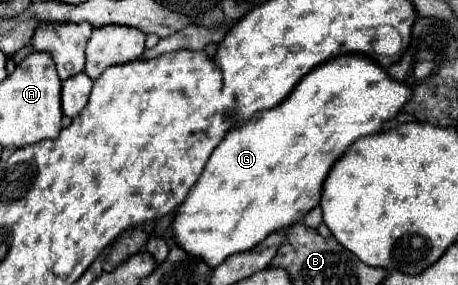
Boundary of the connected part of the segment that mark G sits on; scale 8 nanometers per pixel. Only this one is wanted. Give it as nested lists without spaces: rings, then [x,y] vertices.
[[[347,55],[347,59],[335,59],[335,63],[315,67],[315,71],[307,73],[299,87],[279,103],[279,107],[261,111],[255,119],[239,123],[215,147],[197,183],[187,193],[183,205],[175,211],[171,239],[185,249],[187,255],[201,259],[215,269],[229,255],[249,251],[271,233],[291,227],[291,223],[301,221],[319,205],[321,187],[329,167],[333,167],[345,149],[359,137],[377,133],[381,125],[393,119],[409,99],[411,89],[403,83],[393,83],[381,67],[375,67],[373,59],[355,59],[355,55]]]

